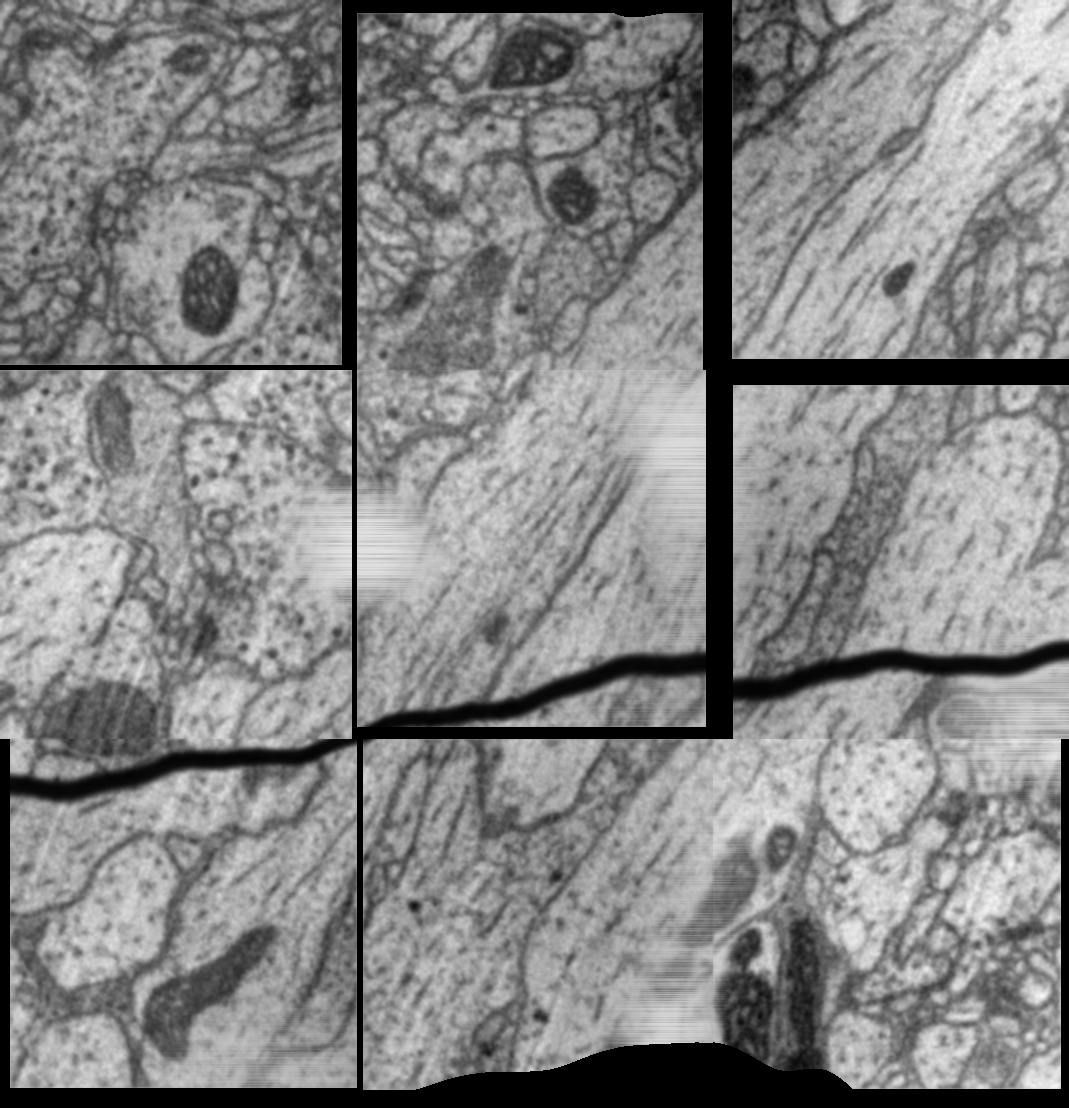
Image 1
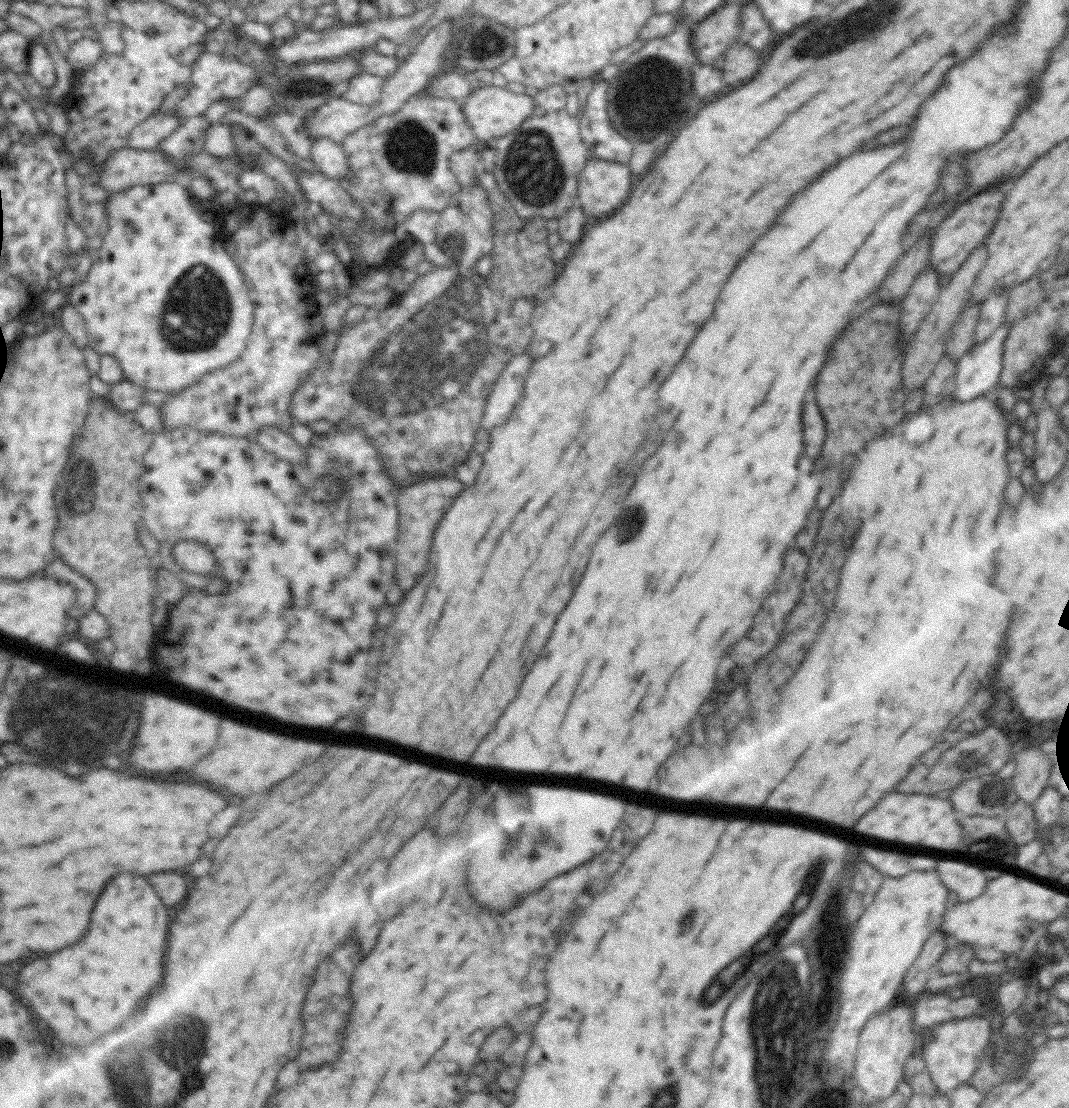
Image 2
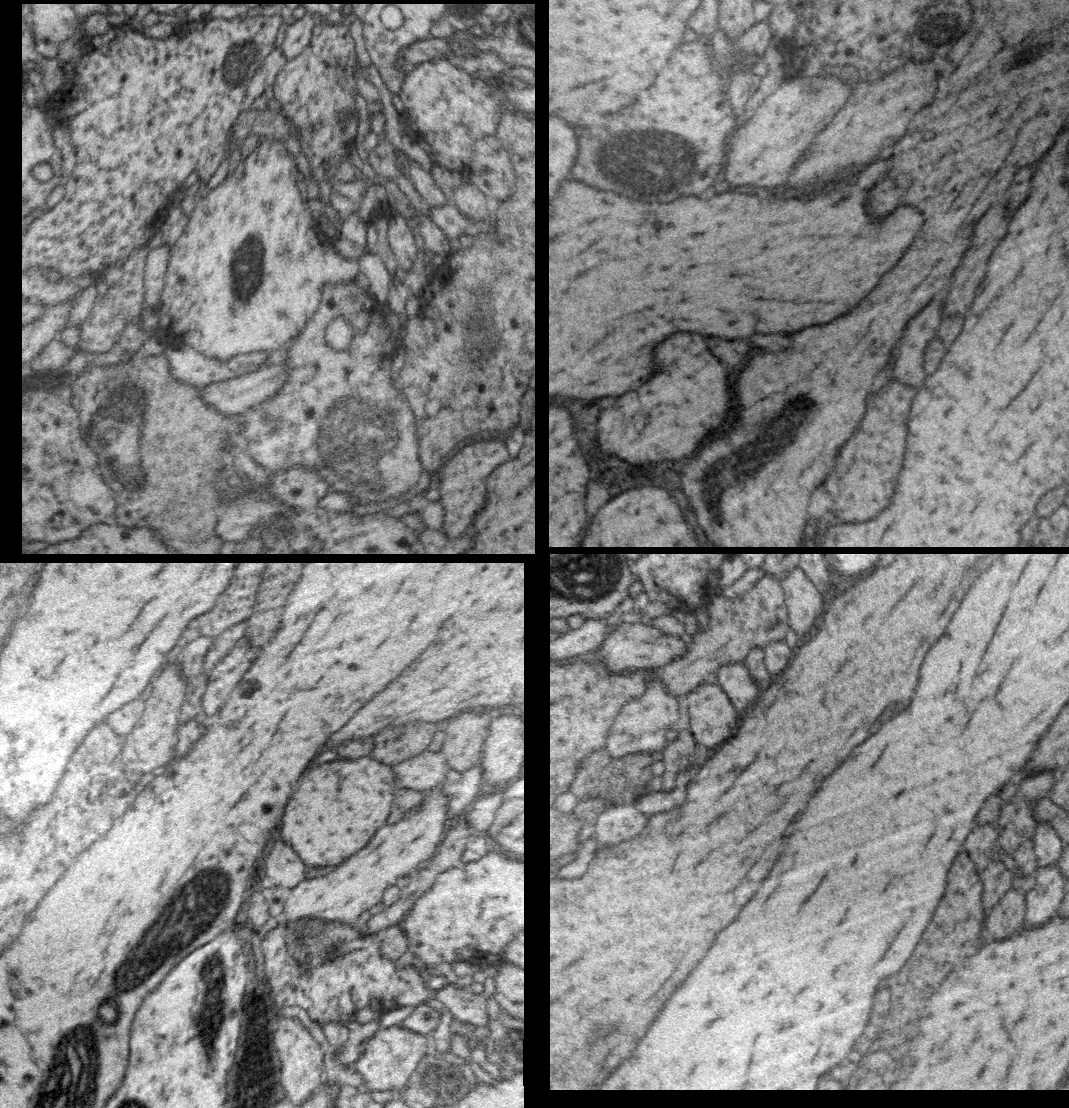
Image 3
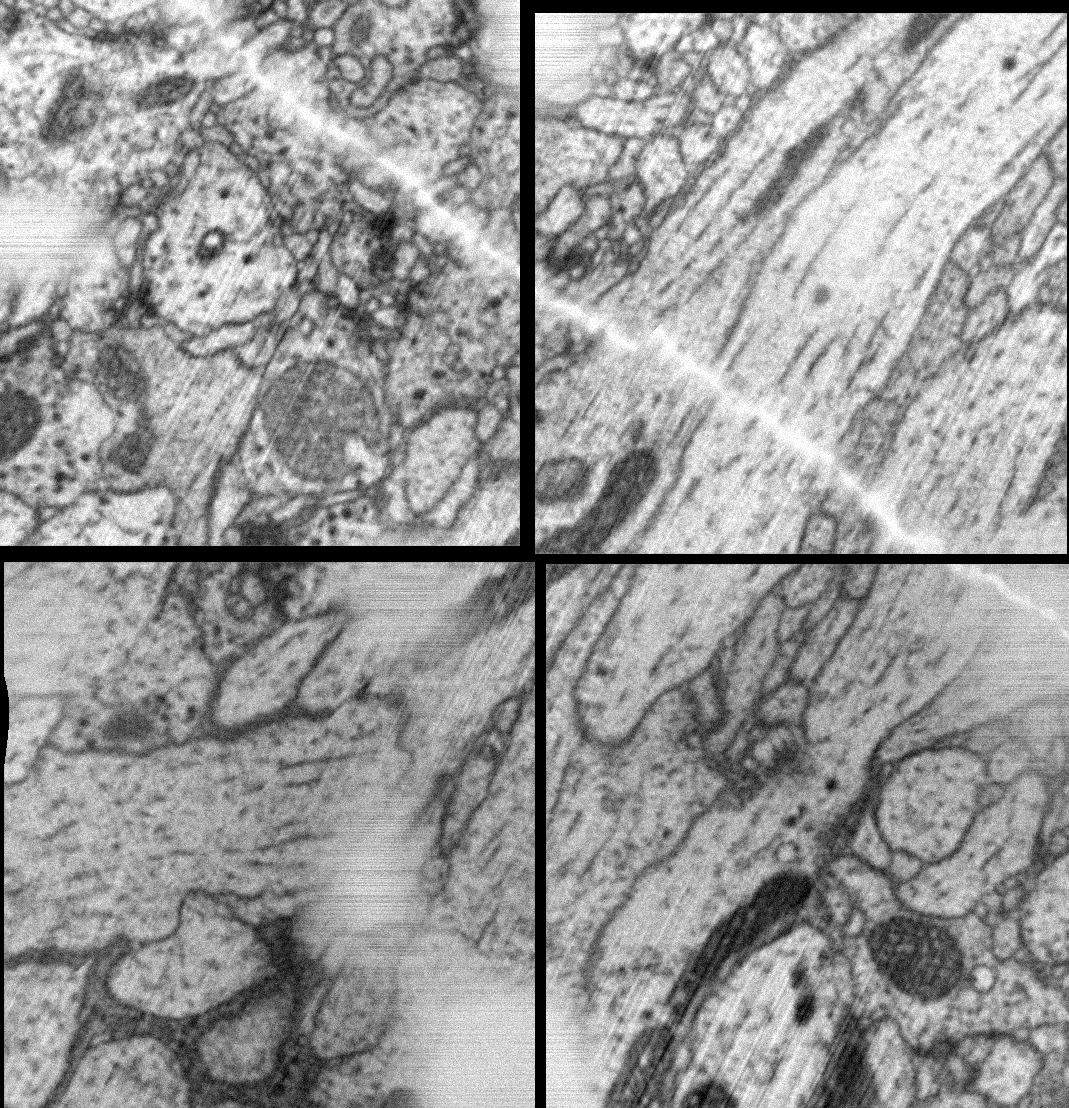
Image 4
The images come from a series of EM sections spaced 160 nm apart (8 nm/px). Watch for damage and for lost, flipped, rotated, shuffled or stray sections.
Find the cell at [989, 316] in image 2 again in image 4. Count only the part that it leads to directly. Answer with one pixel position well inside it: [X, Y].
[1042, 221]

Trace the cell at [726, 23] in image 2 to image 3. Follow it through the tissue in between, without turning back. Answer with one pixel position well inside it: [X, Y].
[733, 628]

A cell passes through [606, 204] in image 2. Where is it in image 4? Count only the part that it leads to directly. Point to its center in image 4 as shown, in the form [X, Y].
[661, 170]

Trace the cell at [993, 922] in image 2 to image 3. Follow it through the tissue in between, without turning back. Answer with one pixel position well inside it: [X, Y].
[464, 918]

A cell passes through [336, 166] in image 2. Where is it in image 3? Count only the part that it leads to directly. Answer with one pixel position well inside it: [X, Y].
[424, 183]

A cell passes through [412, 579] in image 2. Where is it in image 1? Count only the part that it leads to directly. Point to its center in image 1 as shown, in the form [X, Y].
[414, 471]

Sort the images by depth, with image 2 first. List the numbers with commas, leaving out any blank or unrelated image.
2, 1, 3, 4

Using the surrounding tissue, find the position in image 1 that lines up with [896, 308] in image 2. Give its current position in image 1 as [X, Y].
[927, 325]

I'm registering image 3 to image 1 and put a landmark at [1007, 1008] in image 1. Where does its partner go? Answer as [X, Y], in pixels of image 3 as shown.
[442, 1028]

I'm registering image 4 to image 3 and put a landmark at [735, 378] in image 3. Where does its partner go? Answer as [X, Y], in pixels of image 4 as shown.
[228, 937]

